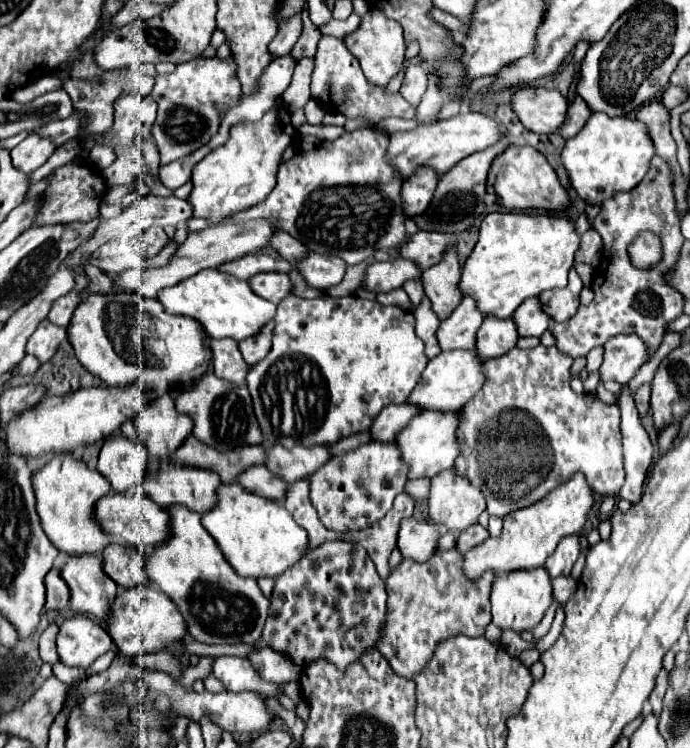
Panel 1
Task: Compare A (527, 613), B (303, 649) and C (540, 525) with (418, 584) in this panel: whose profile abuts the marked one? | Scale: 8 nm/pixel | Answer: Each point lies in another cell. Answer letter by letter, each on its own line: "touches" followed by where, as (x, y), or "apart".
A: touches (489, 600)
B: touches (386, 614)
C: touches (469, 578)

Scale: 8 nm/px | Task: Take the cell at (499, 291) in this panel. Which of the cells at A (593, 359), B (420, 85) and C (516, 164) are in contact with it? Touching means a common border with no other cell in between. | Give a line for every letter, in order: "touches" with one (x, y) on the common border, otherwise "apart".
A: apart
B: apart
C: touches (514, 211)

